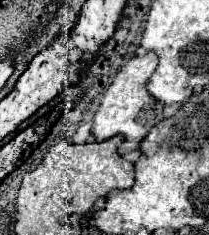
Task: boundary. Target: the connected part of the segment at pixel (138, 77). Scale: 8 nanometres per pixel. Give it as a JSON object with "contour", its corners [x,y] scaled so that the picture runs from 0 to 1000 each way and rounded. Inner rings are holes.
{"contour":[[[670,226],[641,234],[545,328],[536,362],[507,379],[478,455],[440,515],[440,574],[459,600],[507,600],[545,574],[584,574],[593,609],[565,626],[574,660],[603,660],[641,634],[660,634],[670,600],[708,574],[708,557],[766,515],[775,498],[775,447],[756,447],[718,396],[699,396],[699,345],[718,336],[718,311],[746,294],[756,243],[737,226]]]}

